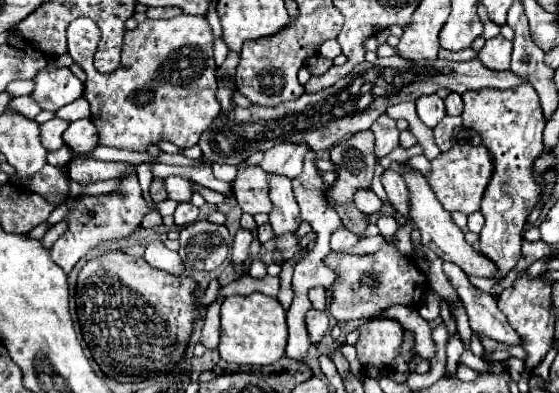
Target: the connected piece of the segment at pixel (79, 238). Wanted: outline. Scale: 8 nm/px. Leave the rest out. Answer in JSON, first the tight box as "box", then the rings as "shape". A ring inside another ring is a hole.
{"box":[51,172,149,274],"shape":[[[135,172],[123,176],[121,188],[111,192],[109,196],[85,196],[85,198],[81,198],[77,202],[77,208],[67,216],[69,230],[51,246],[53,262],[59,264],[69,274],[71,268],[77,264],[77,260],[81,256],[85,256],[85,252],[89,248],[93,248],[101,240],[115,240],[115,238],[127,236],[129,232],[133,232],[141,224],[141,218],[147,212],[149,212],[149,208],[141,196],[141,188],[139,188]],[[89,210],[95,210],[95,214],[89,216],[87,214]]]}

